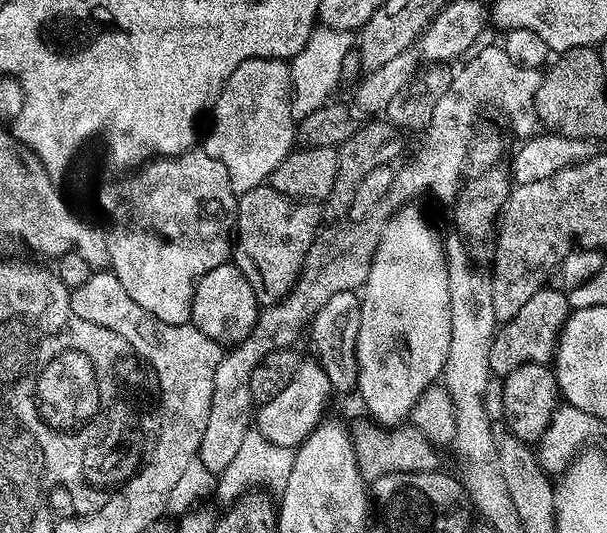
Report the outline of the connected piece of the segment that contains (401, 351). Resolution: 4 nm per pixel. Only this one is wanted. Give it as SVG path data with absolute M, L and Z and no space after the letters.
M403 207L398 210L399 217L395 217L381 229L379 246L375 252L375 258L371 264L371 270L367 276L367 282L361 287L361 300L359 310L361 311L361 323L357 331L357 343L355 344L355 362L359 368L357 378L357 394L363 400L363 405L367 408L366 416L374 424L380 427L398 427L410 418L413 407L417 399L430 385L436 384L440 380L443 368L449 355L449 339L451 338L451 324L449 323L449 273L447 271L447 256L443 254L444 242L439 241L439 237L427 226L427 221L415 210L415 207Z

